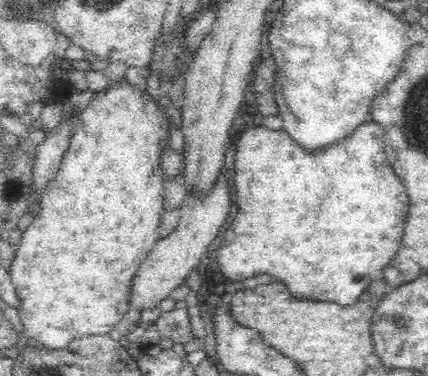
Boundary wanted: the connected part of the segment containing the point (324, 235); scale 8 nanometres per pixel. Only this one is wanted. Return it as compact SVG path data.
M371 121L371 123L363 122L363 125L358 125L348 137L337 141L337 145L333 145L329 151L321 153L321 157L319 157L319 151L307 153L305 149L299 149L299 145L295 141L291 141L291 137L285 135L283 129L272 131L261 126L244 131L241 139L237 141L235 165L233 165L233 195L237 199L237 215L231 223L227 223L222 229L220 235L224 238L224 241L216 251L221 272L231 282L243 281L265 273L265 275L271 277L271 281L285 283L287 290L291 292L293 297L313 299L313 301L330 301L339 303L341 307L355 305L357 299L363 293L363 289L371 283L371 273L385 269L389 265L389 261L397 255L397 251L401 249L403 231L405 231L407 217L409 217L407 191L405 191L401 179L395 175L395 171L385 161L385 155L383 155L383 134L384 129L381 128L381 124L375 123L375 121Z

